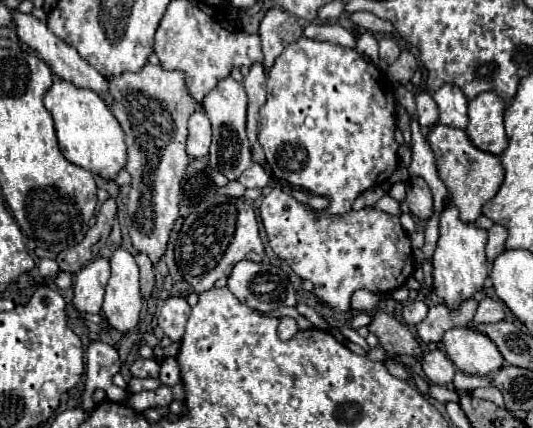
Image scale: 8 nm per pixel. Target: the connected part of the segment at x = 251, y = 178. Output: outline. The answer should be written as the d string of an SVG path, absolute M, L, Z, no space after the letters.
M254 163L250 169L246 169L246 173L242 173L242 177L238 179L244 187L256 187L256 189L264 189L270 183L268 173L262 169L262 165Z

